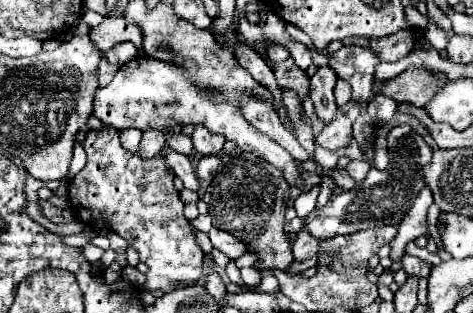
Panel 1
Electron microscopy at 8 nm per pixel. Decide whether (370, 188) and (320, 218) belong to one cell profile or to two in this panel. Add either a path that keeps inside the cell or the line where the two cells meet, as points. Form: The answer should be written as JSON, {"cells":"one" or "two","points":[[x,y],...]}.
{"cells":"one","points":[[356,195]]}

